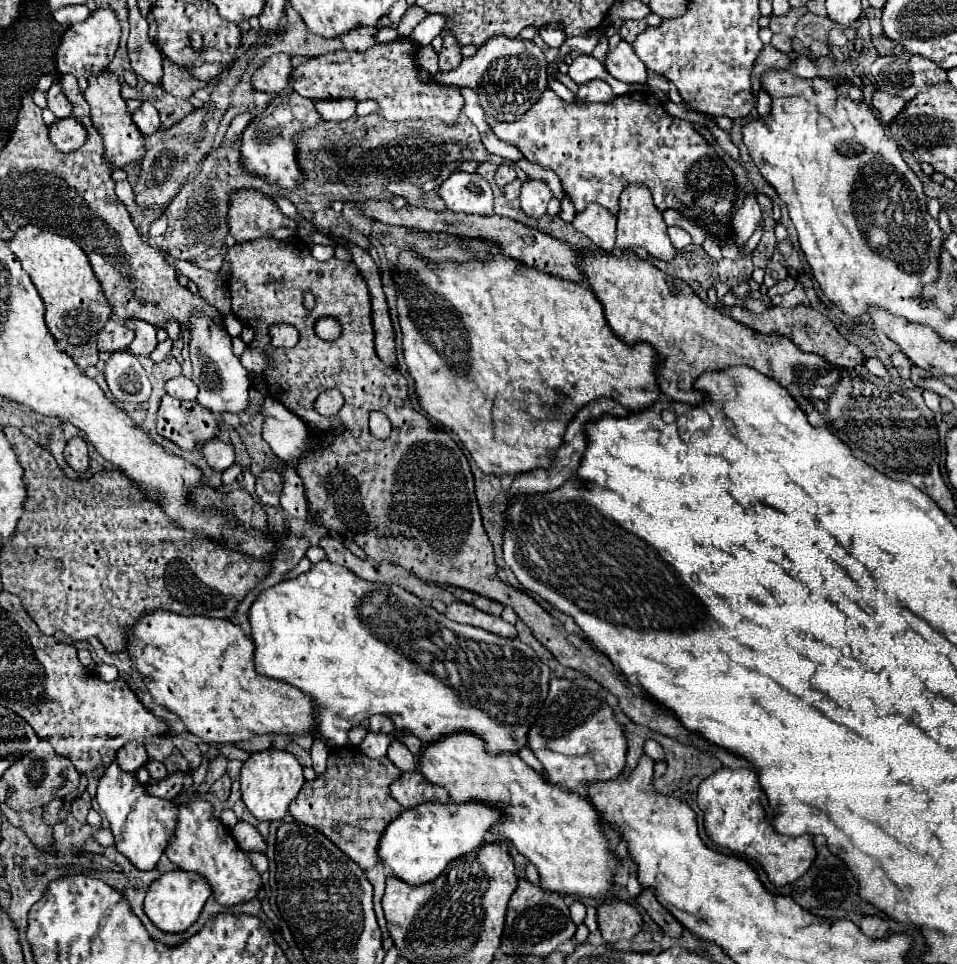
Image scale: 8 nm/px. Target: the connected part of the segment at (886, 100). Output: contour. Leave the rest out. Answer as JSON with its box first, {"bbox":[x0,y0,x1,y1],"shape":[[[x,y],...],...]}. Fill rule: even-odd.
{"bbox":[872,92,906,124],"shape":[[[874,92],[874,100],[872,100],[876,112],[880,114],[880,118],[884,120],[884,124],[892,124],[892,120],[906,108],[906,100],[900,96],[892,96],[888,92]]]}

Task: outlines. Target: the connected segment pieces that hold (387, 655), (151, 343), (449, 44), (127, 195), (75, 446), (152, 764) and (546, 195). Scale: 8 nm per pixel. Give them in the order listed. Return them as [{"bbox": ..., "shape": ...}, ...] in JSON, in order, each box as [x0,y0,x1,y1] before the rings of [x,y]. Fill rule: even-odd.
[{"bbox":[250,560,550,756],"shape":[[[328,560],[316,562],[310,566],[308,572],[296,576],[294,580],[284,580],[276,586],[268,588],[266,592],[262,592],[250,608],[250,626],[252,626],[252,640],[256,644],[256,670],[264,676],[282,680],[282,682],[306,692],[308,696],[312,696],[316,702],[316,720],[318,720],[320,734],[340,748],[348,746],[348,730],[350,728],[362,724],[372,714],[386,714],[392,718],[396,730],[412,732],[416,738],[420,738],[422,744],[438,742],[446,734],[468,730],[486,742],[486,752],[490,752],[492,756],[504,754],[504,752],[518,754],[524,746],[528,746],[528,730],[534,724],[534,720],[548,696],[550,668],[536,656],[536,652],[528,644],[520,642],[518,638],[496,636],[496,634],[486,632],[476,626],[456,624],[456,622],[448,620],[444,614],[436,612],[432,606],[424,604],[412,592],[404,590],[402,586],[386,584],[386,582],[366,582],[366,580],[358,578],[356,574],[352,574],[350,570],[346,570],[344,566],[332,564]]]},{"bbox":[124,318,158,358],"shape":[[[136,318],[124,320],[124,326],[130,328],[130,330],[134,330],[134,334],[136,334],[128,348],[134,354],[138,354],[140,358],[148,358],[150,352],[154,350],[154,346],[158,344],[158,340],[156,340],[156,328],[152,324],[148,324],[144,320],[136,320]]]},{"bbox":[438,30,463,72],"shape":[[[443,30],[440,36],[443,41],[443,46],[442,52],[440,52],[440,56],[438,56],[439,71],[448,72],[448,70],[458,67],[463,60],[460,52],[461,46],[458,46],[458,44],[454,42],[454,35],[448,30]]]},{"bbox":[116,180,136,214],"shape":[[[128,180],[116,182],[116,196],[124,202],[124,206],[126,206],[126,210],[128,210],[130,214],[136,212],[136,208],[134,208],[134,196],[132,196],[132,186],[130,186]]]},{"bbox":[64,436,90,474],"shape":[[[74,436],[68,440],[66,448],[64,448],[64,458],[66,464],[76,470],[78,474],[86,474],[88,466],[90,466],[90,456],[88,456],[88,448],[86,442],[80,436]]]},{"bbox":[146,760,166,780],"shape":[[[150,760],[150,762],[146,764],[146,770],[148,770],[150,778],[154,778],[154,780],[162,780],[162,778],[166,778],[166,766],[164,766],[162,762]]]},{"bbox":[520,180,552,218],"shape":[[[526,180],[520,192],[520,206],[528,216],[540,218],[546,214],[546,204],[550,202],[552,192],[544,180]]]}]

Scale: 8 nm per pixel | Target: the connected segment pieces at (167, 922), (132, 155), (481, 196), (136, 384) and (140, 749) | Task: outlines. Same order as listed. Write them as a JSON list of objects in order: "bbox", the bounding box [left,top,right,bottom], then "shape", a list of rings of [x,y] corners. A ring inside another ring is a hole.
[{"bbox":[144,870,212,934],"shape":[[[182,870],[166,872],[150,884],[150,890],[146,892],[146,898],[144,898],[144,912],[152,920],[152,924],[156,928],[160,928],[162,932],[178,934],[178,932],[184,932],[186,928],[190,928],[198,920],[200,910],[206,904],[210,894],[212,894],[212,890],[200,874],[190,874],[190,872],[182,872]]]},{"bbox":[84,68,146,170],"shape":[[[104,68],[102,74],[98,74],[98,76],[90,76],[88,78],[88,88],[84,92],[84,98],[90,104],[92,126],[98,130],[98,134],[104,140],[106,158],[112,162],[112,168],[116,170],[116,168],[126,168],[130,164],[138,164],[138,160],[146,152],[144,150],[144,136],[134,126],[132,114],[128,112],[128,106],[126,106],[124,98],[120,96],[118,76],[114,72],[110,72],[108,68]]]},{"bbox":[438,172,492,214],"shape":[[[454,172],[438,188],[440,198],[452,212],[492,214],[492,190],[480,174]]]},{"bbox":[106,352,150,404],"shape":[[[114,352],[106,362],[106,384],[116,400],[142,404],[150,398],[150,380],[140,360],[128,352]]]},{"bbox":[116,742,148,772],"shape":[[[128,742],[122,750],[116,754],[116,764],[122,772],[136,772],[148,762],[148,754],[144,746],[138,746],[136,742]]]}]

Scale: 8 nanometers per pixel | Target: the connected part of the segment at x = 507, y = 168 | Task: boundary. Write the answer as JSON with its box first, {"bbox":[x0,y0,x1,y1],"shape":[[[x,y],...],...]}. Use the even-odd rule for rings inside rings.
{"bbox":[496,164,516,186],"shape":[[[510,164],[498,166],[498,170],[496,170],[496,184],[498,184],[498,186],[510,184],[514,178],[516,178],[516,172],[514,172],[514,168],[512,168]]]}

